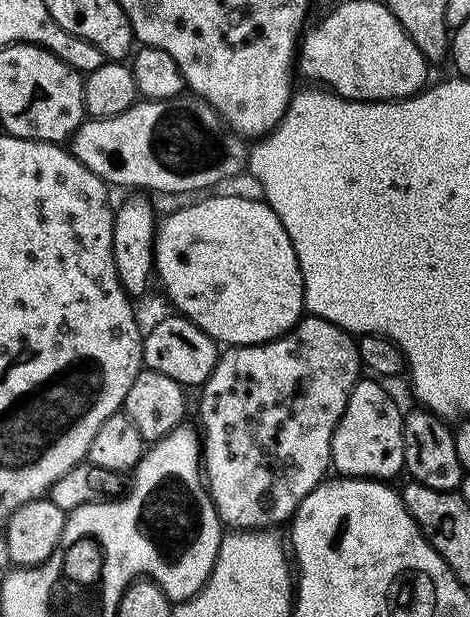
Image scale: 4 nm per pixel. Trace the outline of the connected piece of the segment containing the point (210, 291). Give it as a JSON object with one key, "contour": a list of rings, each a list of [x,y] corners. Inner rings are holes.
{"contour":[[[215,194],[204,195],[199,198],[204,200],[196,199],[158,221],[154,271],[158,283],[159,280],[163,283],[163,292],[175,307],[172,309],[193,321],[220,345],[263,344],[284,336],[299,323],[305,305],[303,275],[293,242],[289,242],[289,234],[285,234],[285,226],[281,226],[281,218],[259,198],[211,195]]]}

